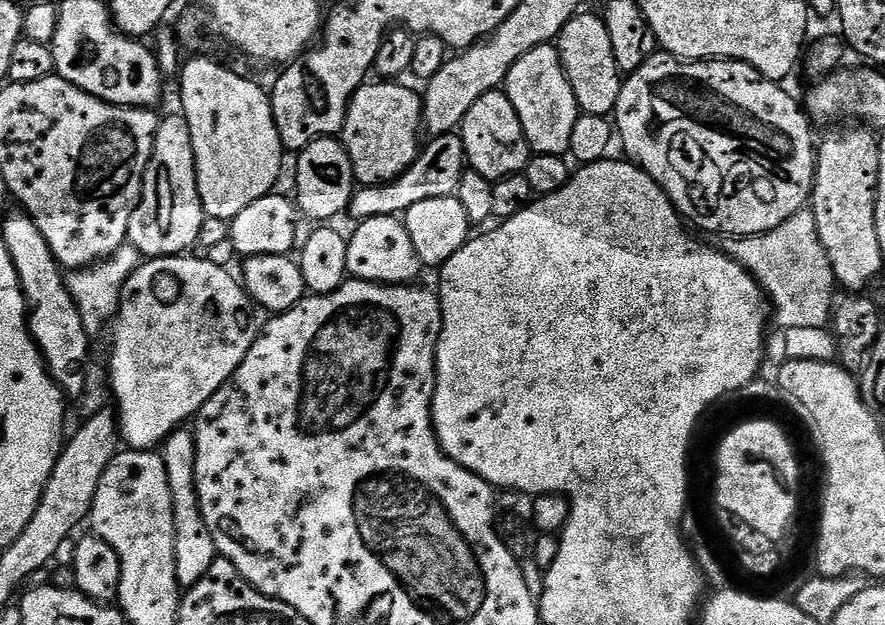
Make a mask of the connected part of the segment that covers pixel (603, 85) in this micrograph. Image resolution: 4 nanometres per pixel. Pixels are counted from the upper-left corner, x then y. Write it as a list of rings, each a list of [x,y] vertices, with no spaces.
[[[584,10],[572,16],[562,27],[554,44],[560,50],[560,61],[581,113],[585,116],[611,117],[616,110],[622,73],[618,62],[614,62],[614,45],[610,42],[603,15],[596,13],[595,16]]]

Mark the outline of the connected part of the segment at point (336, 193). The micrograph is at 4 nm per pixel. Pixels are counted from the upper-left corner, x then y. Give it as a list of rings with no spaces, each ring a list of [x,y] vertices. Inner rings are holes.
[[[324,136],[321,140],[310,142],[310,146],[300,149],[296,160],[296,196],[294,203],[301,213],[309,216],[307,219],[312,222],[332,222],[335,216],[344,216],[348,210],[348,203],[352,200],[352,194],[358,185],[356,175],[352,169],[352,163],[348,157],[348,152],[344,149],[343,143],[339,139],[331,136]]]

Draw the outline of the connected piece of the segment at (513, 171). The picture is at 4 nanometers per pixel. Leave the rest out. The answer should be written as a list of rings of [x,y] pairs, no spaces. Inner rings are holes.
[[[500,90],[482,94],[474,102],[458,128],[458,135],[464,141],[467,167],[493,182],[521,175],[534,155],[510,98]]]

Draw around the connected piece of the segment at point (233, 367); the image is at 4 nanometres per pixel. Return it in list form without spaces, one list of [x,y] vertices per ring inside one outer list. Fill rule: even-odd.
[[[181,254],[179,256],[157,256],[155,258],[149,259],[146,263],[143,263],[139,268],[136,269],[136,273],[133,274],[128,281],[124,283],[124,295],[120,298],[120,310],[116,313],[116,318],[114,321],[114,329],[116,328],[116,333],[112,336],[112,388],[110,384],[110,392],[116,395],[116,404],[120,407],[120,412],[118,411],[118,423],[120,425],[120,434],[123,440],[123,443],[127,445],[129,449],[132,450],[152,450],[157,446],[163,445],[164,441],[168,439],[169,436],[172,435],[173,432],[177,431],[181,426],[187,425],[184,424],[193,419],[199,413],[200,407],[206,403],[207,400],[216,393],[221,386],[235,374],[238,370],[238,366],[241,362],[246,358],[246,354],[250,350],[250,346],[254,346],[254,342],[256,341],[258,335],[258,323],[256,324],[256,312],[258,313],[257,305],[252,303],[252,297],[248,295],[247,292],[244,291],[244,285],[241,283],[239,279],[236,280],[231,275],[233,274],[229,269],[223,268],[222,266],[214,266],[214,262],[210,262],[206,258],[201,258],[200,260],[196,256],[192,256],[196,254]]]

